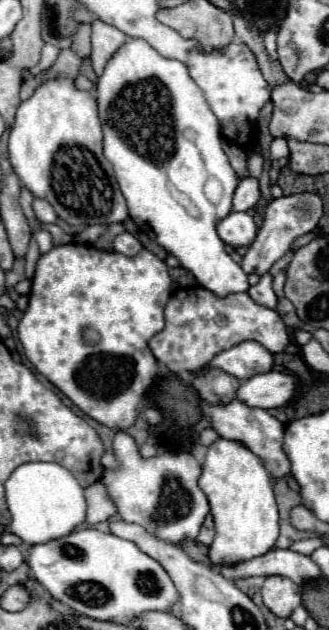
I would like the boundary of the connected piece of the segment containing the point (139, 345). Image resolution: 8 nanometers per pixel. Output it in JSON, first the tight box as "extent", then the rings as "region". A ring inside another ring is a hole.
{"extent":[17,243,171,431],"region":[[[87,243],[59,245],[39,257],[29,305],[17,327],[19,341],[33,367],[65,393],[85,415],[101,425],[125,431],[135,423],[139,405],[147,403],[147,393],[153,381],[165,375],[153,353],[147,349],[147,341],[165,325],[163,309],[169,295],[171,277],[167,265],[147,249],[135,257],[123,257],[121,253],[107,253]],[[87,329],[97,331],[99,341],[95,345],[83,341],[81,335]]]}

